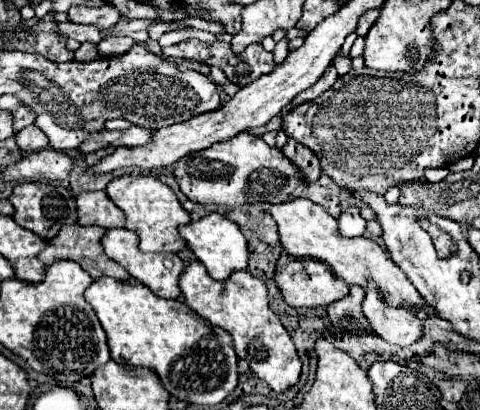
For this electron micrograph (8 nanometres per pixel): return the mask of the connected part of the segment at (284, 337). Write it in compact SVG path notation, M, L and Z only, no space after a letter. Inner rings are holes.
M191 261L179 275L179 287L185 303L203 319L227 329L233 337L235 351L241 359L249 361L249 369L273 387L273 391L285 391L295 385L301 375L301 359L295 345L281 325L279 317L269 309L267 287L261 279L249 271L233 271L229 279L215 281L201 261Z

